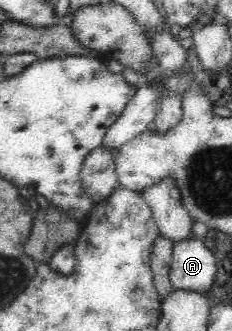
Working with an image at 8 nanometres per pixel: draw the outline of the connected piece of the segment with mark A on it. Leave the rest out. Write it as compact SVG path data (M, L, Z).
M187 238L173 245L169 281L173 291L210 290L215 276L215 257L204 239Z

